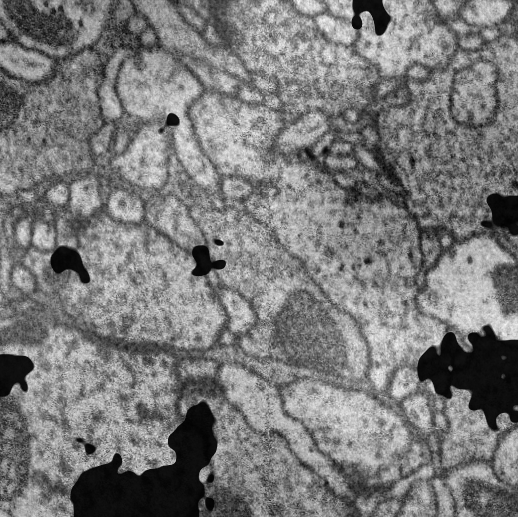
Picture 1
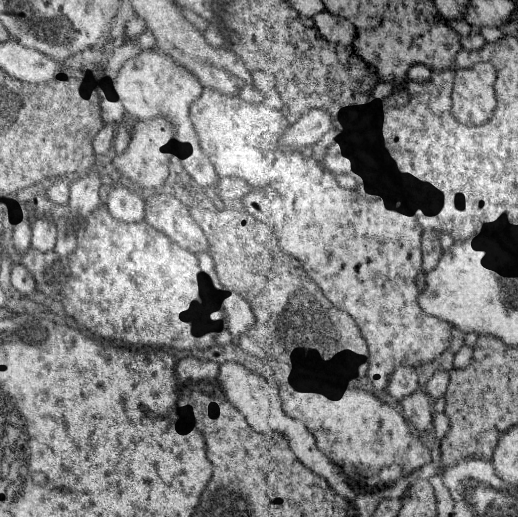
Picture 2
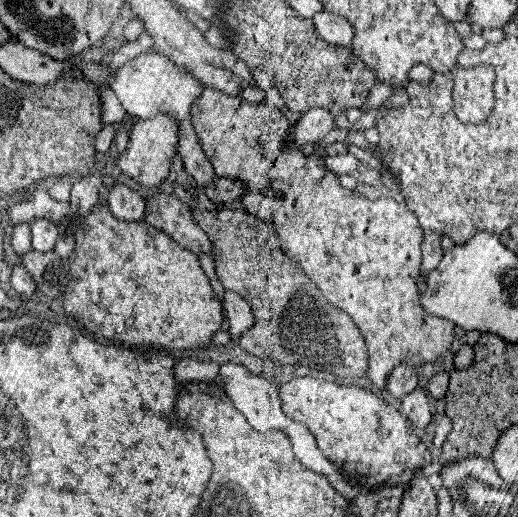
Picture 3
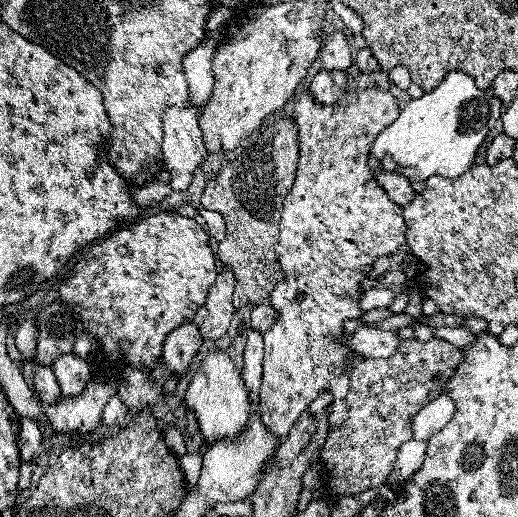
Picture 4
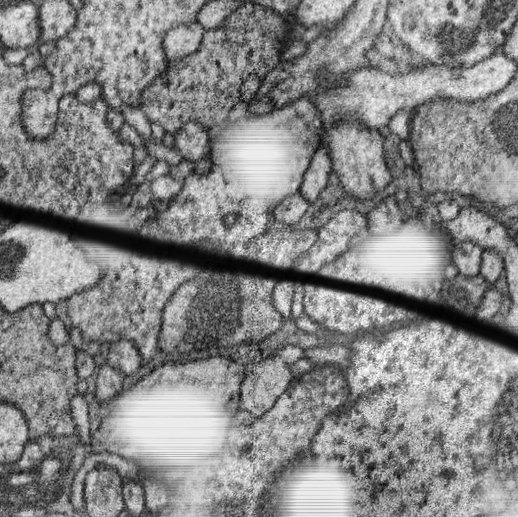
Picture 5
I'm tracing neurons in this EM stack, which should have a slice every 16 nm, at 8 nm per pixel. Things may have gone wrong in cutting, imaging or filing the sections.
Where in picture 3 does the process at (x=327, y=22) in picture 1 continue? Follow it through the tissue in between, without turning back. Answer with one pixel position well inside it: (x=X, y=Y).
(x=332, y=28)

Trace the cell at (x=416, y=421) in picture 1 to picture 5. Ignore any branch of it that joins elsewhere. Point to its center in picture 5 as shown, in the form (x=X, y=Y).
(x=108, y=383)

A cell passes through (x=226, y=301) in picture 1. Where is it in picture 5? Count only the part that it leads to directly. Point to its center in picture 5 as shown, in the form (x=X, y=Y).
(x=282, y=295)

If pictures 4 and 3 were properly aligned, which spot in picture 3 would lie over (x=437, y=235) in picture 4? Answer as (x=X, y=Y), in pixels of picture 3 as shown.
(x=430, y=191)

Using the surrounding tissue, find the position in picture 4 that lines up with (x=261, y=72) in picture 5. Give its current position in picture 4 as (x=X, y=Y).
(x=334, y=436)

